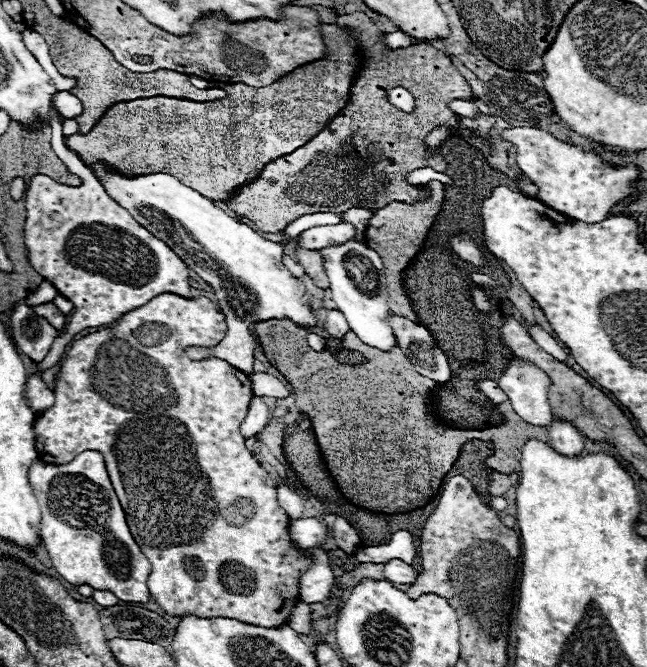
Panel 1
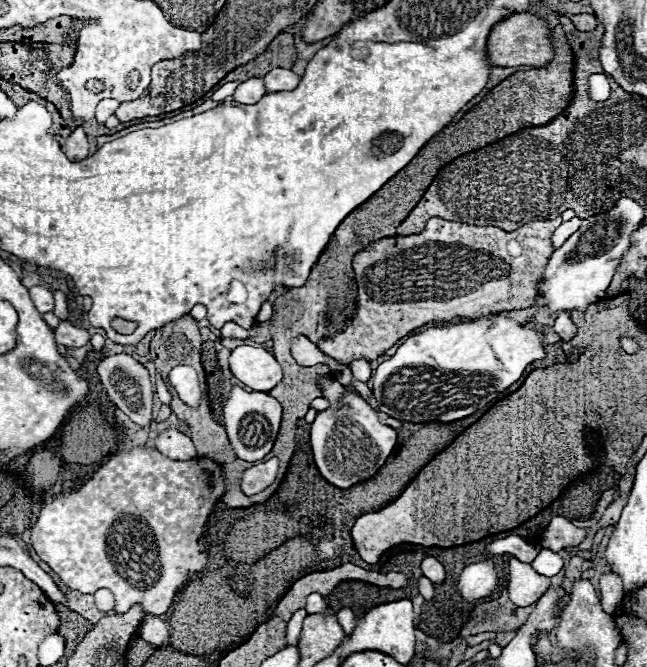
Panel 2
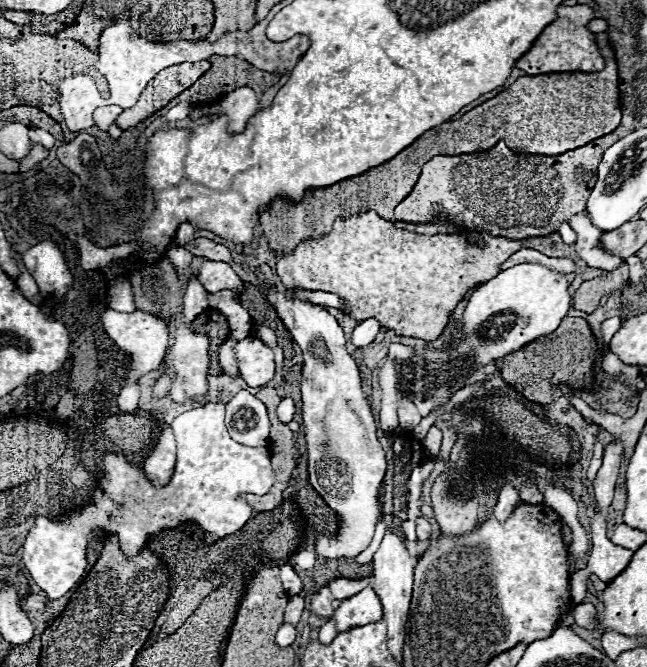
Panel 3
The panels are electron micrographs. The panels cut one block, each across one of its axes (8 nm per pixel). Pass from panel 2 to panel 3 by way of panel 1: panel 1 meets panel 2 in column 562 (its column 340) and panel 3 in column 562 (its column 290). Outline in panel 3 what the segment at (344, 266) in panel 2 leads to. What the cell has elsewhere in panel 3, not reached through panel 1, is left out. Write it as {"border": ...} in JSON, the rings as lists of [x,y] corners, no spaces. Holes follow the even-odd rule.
{"border":[[[596,34],[596,44],[606,60],[606,68],[602,72],[552,72],[520,76],[504,92],[472,108],[460,120],[450,120],[428,130],[390,162],[330,188],[308,192],[300,204],[290,204],[286,200],[274,202],[270,212],[266,210],[260,214],[260,226],[264,228],[270,250],[290,254],[304,240],[326,236],[338,216],[354,216],[358,212],[374,210],[384,220],[394,222],[394,208],[412,192],[426,160],[438,154],[458,156],[488,150],[498,140],[506,140],[506,144],[516,152],[562,154],[614,132],[620,124],[618,68],[606,34]]]}

